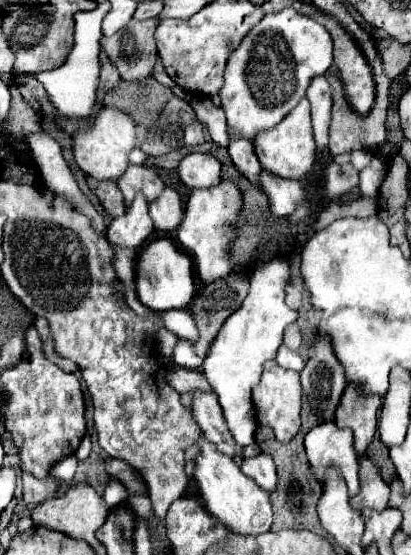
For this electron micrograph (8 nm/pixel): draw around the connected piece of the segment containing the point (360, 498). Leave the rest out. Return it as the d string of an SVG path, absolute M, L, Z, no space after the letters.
M362 458L362 462L360 462L360 494L350 500L350 506L356 512L362 512L364 508L382 512L388 506L388 496L390 496L390 488L380 478L376 466L368 458Z

